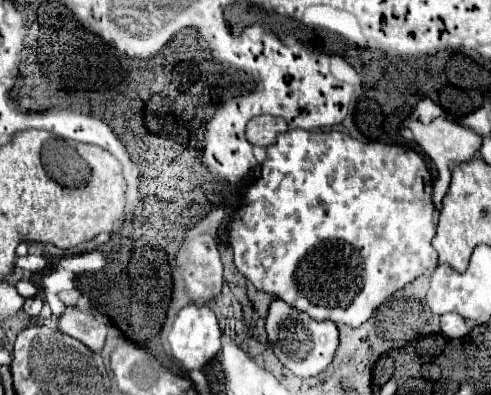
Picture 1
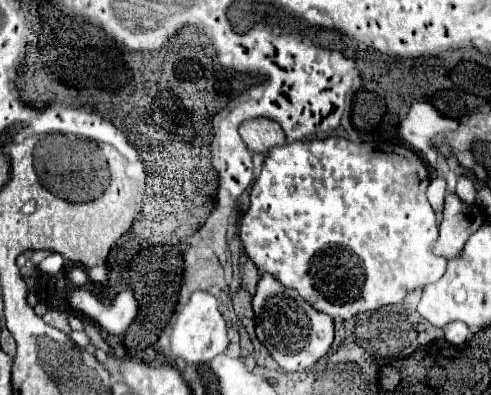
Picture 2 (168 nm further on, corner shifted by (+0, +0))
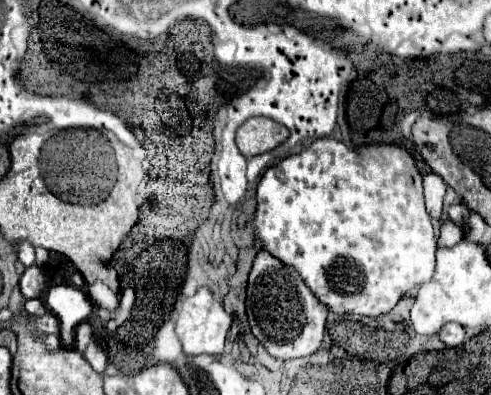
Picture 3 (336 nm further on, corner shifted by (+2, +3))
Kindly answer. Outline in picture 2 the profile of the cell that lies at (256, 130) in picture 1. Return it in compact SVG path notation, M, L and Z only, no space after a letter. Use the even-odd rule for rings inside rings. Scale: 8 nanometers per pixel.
M266 117L244 121L240 125L240 135L244 143L248 145L248 149L256 153L266 153L272 147L286 143L286 135L282 127L276 121L266 119Z

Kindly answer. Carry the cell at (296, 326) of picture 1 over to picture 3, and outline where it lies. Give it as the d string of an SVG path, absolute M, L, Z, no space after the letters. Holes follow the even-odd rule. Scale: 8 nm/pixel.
M264 248L254 258L248 280L246 310L252 334L272 356L280 360L310 356L322 344L328 308L318 302L318 298L310 292L310 288L292 266L286 266Z

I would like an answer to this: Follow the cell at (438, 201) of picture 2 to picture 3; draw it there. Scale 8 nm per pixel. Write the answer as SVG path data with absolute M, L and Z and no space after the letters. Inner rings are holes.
M426 174L424 176L424 200L426 200L426 212L430 214L430 218L440 218L442 214L442 200L444 200L444 192L446 192L446 184L438 174Z

